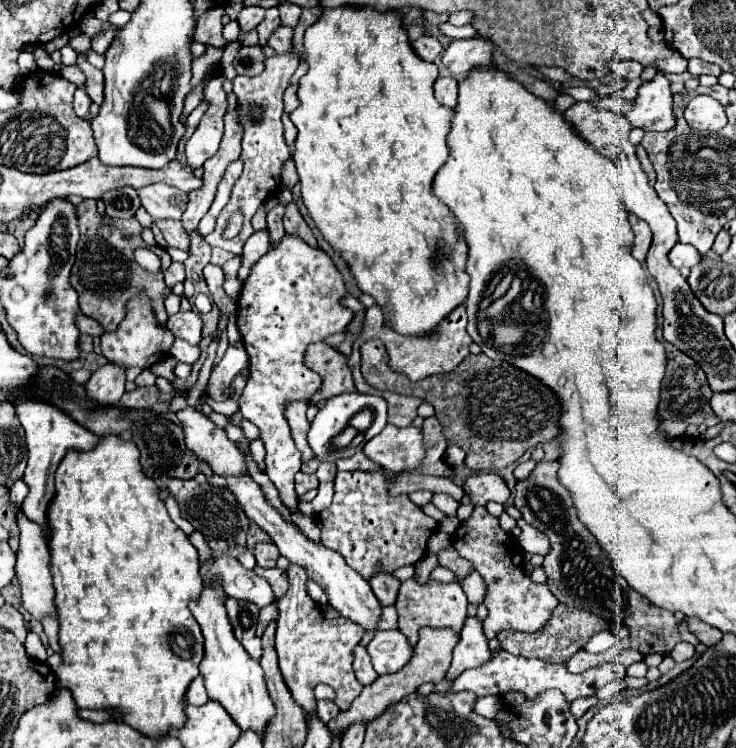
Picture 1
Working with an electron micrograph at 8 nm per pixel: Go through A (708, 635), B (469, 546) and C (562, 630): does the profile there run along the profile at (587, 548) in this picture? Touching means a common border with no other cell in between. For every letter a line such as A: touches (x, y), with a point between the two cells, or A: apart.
A: touches (694, 635)
B: touches (552, 592)
C: touches (588, 611)

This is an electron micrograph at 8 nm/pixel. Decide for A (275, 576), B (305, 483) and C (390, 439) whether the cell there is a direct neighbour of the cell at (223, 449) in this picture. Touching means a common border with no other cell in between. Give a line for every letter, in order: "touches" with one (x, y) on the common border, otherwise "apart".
A: apart
B: apart
C: apart

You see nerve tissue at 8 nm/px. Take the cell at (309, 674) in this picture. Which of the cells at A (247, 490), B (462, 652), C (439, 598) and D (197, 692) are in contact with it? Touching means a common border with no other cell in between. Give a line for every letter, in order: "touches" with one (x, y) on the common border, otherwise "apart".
A: touches (354, 621)
B: apart
C: apart
D: apart

